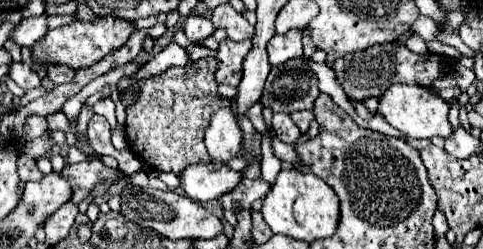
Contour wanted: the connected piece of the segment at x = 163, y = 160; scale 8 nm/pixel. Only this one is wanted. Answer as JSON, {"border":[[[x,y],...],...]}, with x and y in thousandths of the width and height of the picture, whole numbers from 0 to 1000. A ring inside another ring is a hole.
{"border":[[[422,229],[414,245],[393,245],[385,269],[352,269],[319,317],[302,317],[302,349],[286,349],[286,398],[261,438],[261,558],[265,598],[302,663],[323,687],[356,687],[377,703],[377,687],[402,655],[427,655],[422,534],[435,502],[439,454],[472,430],[476,406],[455,390],[443,317],[447,237]],[[327,325],[323,341],[315,341]],[[369,518],[369,542],[364,542]],[[377,518],[377,558],[373,558]]]}

